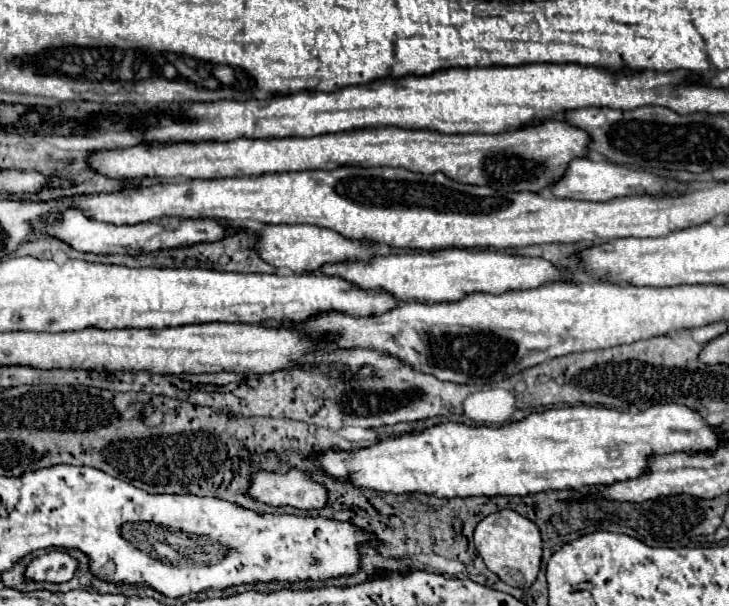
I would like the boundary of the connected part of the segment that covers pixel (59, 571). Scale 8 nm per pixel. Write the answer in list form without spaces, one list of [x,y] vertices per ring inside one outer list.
[[[61,550],[47,552],[35,560],[31,560],[25,568],[25,580],[27,582],[69,582],[73,578],[73,572],[77,568],[77,562]]]

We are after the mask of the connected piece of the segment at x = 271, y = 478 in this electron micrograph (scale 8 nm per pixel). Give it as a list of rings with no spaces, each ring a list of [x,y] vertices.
[[[289,470],[287,474],[257,472],[253,476],[249,496],[269,506],[295,506],[295,508],[323,508],[327,506],[327,492],[321,484],[309,480],[299,470]]]

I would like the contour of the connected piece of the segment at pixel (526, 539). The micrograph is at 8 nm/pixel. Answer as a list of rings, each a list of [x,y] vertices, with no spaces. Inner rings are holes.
[[[501,510],[483,518],[475,528],[475,546],[485,566],[513,588],[527,590],[541,568],[541,534],[539,528],[525,516],[513,510]]]

